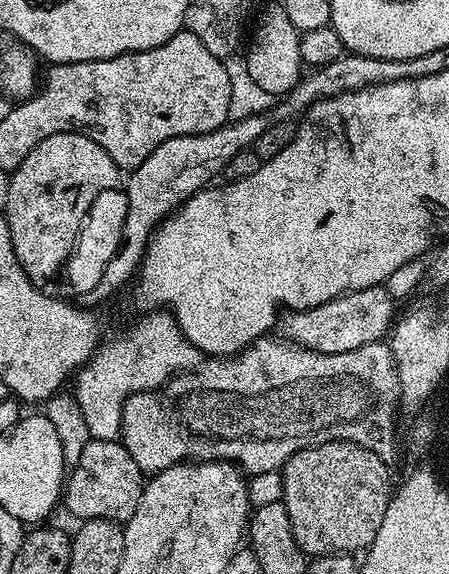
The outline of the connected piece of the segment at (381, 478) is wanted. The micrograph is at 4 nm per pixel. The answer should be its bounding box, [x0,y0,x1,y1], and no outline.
[280,441,392,558]

